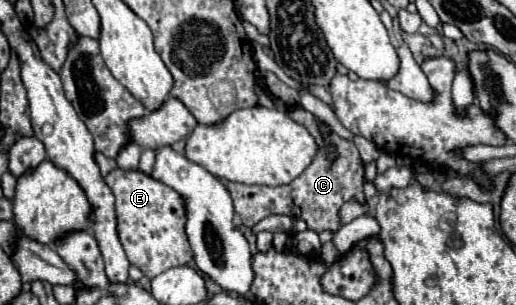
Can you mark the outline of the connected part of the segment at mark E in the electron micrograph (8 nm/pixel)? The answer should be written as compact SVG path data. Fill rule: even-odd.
M124 169L110 171L106 175L106 183L116 197L118 237L132 265L136 265L148 279L152 279L166 269L186 265L192 259L192 251L184 233L184 201L174 189L142 171Z

